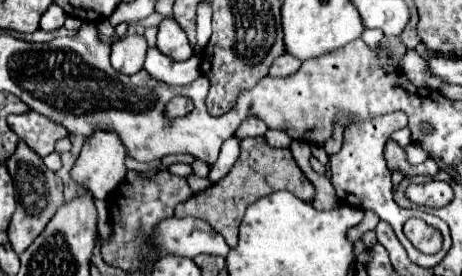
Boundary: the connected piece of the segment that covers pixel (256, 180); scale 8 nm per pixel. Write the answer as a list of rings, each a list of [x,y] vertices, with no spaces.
[[[246,138],[240,142],[240,156],[234,162],[232,170],[216,184],[210,186],[210,190],[194,194],[190,200],[178,204],[176,216],[178,218],[200,218],[208,222],[216,232],[224,236],[230,248],[236,248],[238,244],[238,226],[244,218],[246,208],[256,202],[262,196],[268,196],[278,190],[288,190],[294,196],[298,196],[304,202],[312,202],[314,198],[314,186],[310,180],[302,174],[302,170],[294,164],[294,158],[290,156],[288,148],[270,148],[266,146],[264,138]]]

